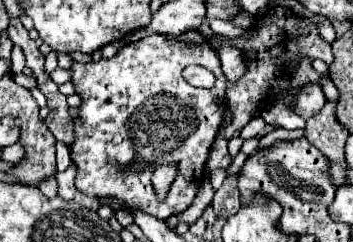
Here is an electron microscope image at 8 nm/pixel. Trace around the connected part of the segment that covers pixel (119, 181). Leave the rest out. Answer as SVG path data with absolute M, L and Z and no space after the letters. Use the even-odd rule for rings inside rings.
M189 30L179 36L147 36L139 42L127 44L121 48L113 58L89 64L75 62L73 70L73 84L77 94L81 96L83 104L79 108L79 120L75 122L75 144L71 146L71 158L77 164L77 178L75 186L83 194L95 198L121 198L135 210L145 210L147 214L157 216L159 220L167 220L169 216L181 214L193 202L199 186L203 184L203 170L213 146L213 140L219 132L223 108L225 106L225 86L223 86L223 72L219 64L217 52L209 46L209 40L201 36L197 30ZM189 64L199 64L211 70L217 76L215 88L201 90L187 84L181 76L183 68ZM177 162L179 174L163 202L155 198L151 186L151 174L157 166Z

